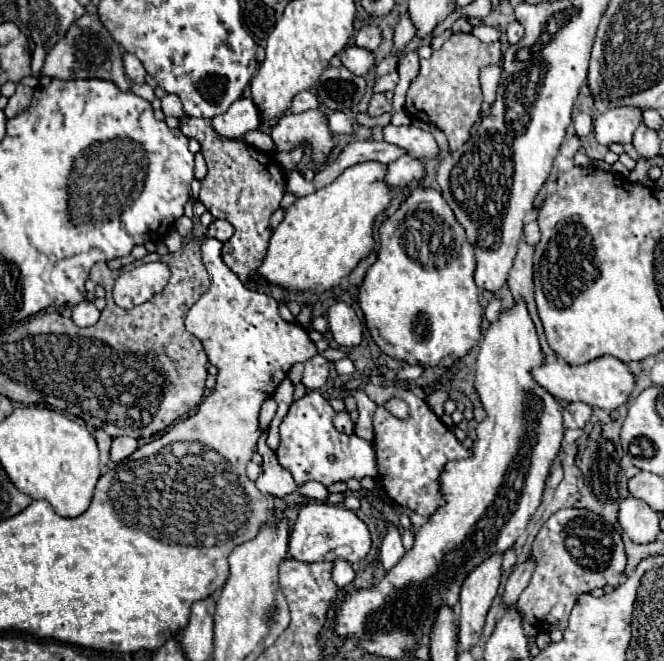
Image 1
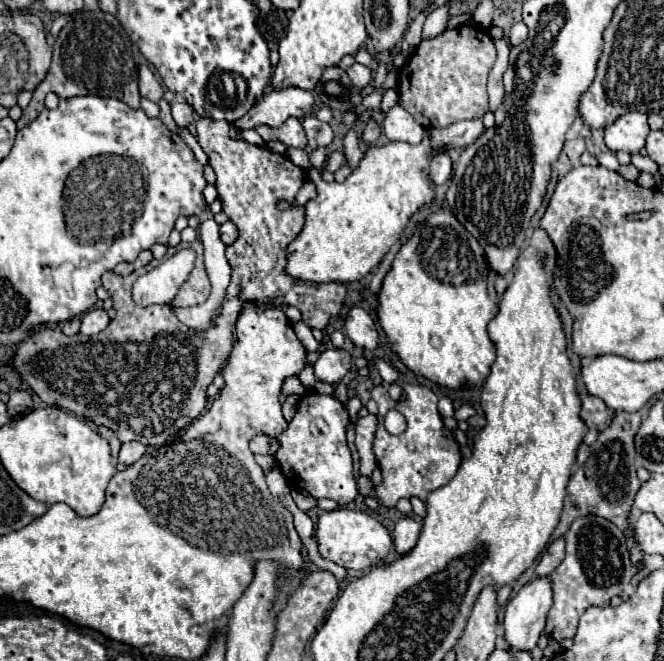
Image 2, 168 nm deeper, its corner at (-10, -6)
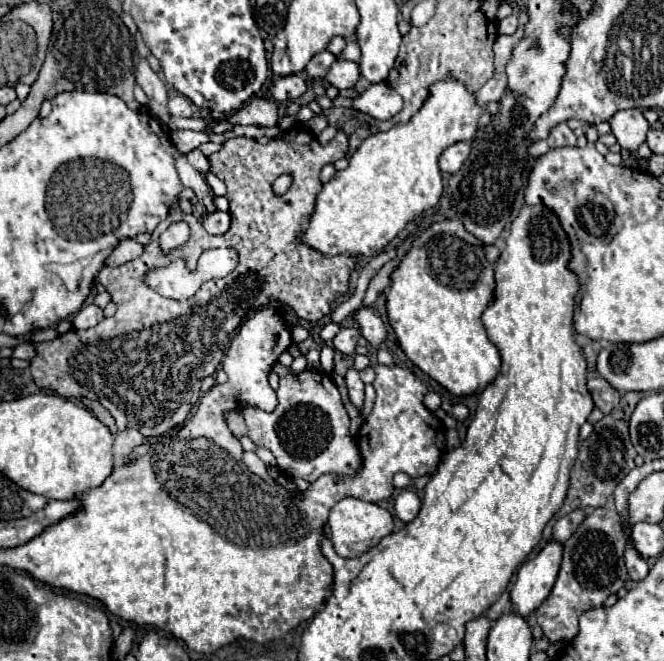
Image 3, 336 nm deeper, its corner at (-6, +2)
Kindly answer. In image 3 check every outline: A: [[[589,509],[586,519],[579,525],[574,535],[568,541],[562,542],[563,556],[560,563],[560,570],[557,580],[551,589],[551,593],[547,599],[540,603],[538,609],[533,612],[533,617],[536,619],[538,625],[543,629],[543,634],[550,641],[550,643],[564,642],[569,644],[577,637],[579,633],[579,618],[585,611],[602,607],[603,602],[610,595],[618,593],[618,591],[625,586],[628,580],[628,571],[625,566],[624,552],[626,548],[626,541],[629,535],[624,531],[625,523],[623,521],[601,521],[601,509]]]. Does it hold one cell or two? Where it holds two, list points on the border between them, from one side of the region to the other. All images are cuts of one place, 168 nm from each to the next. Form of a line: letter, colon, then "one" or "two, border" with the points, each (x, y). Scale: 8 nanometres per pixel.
A: one

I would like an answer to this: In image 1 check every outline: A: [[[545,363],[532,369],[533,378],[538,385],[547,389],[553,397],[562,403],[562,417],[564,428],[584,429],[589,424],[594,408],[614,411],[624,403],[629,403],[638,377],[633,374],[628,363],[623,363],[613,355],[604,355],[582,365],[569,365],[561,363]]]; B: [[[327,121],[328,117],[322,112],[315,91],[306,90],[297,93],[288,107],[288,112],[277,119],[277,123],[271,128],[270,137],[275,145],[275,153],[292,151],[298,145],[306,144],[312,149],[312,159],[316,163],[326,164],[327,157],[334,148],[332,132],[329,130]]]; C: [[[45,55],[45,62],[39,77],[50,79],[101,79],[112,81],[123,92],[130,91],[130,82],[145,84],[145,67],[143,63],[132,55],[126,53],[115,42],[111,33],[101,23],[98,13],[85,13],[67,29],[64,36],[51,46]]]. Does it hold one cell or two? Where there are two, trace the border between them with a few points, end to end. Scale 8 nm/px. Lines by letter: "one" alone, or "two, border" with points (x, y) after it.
A: two, border (562, 403), (581, 400), (593, 408)
B: two, border (319, 107), (302, 112), (288, 112)
C: two, border (124, 52), (122, 62), (126, 78), (129, 82)

